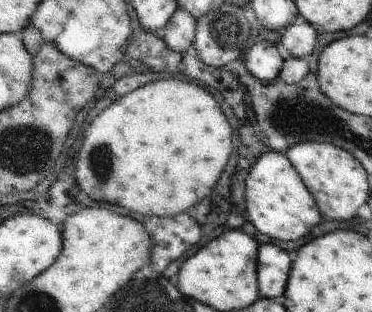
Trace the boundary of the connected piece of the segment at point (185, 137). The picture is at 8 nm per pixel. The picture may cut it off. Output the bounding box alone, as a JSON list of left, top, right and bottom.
[74,77,233,217]

